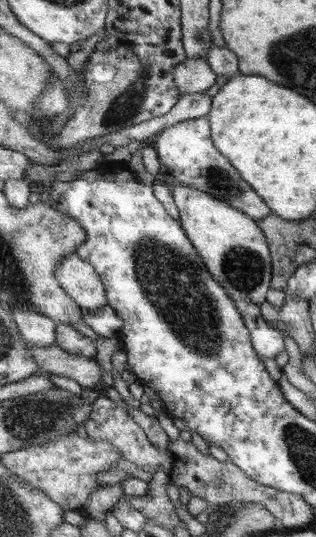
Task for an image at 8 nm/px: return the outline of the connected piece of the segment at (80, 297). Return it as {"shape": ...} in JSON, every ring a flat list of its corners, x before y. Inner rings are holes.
{"shape":[[77,254,67,255,56,269,57,280,80,306,95,312,107,305,107,292,100,276,88,261,83,261]]}

